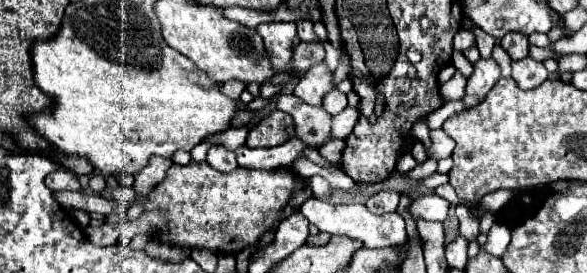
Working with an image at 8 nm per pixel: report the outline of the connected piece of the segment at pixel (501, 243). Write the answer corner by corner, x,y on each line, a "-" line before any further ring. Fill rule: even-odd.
495,221
495,223
493,223
493,227
489,229
487,237
489,237
489,239
487,239
487,243
483,245
483,249
485,249
487,253
495,255
495,257
501,257
501,255
505,253
507,245
509,245
511,231
509,231
509,227
507,227
507,225
503,225
503,223

